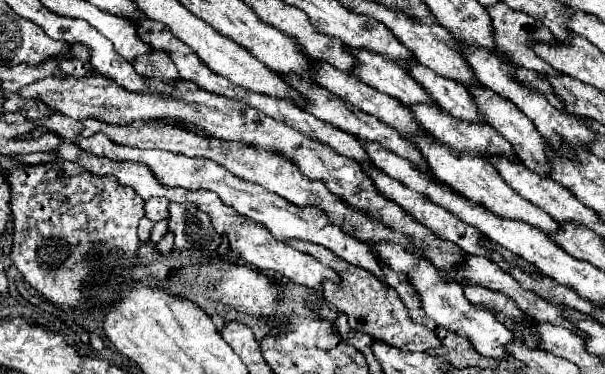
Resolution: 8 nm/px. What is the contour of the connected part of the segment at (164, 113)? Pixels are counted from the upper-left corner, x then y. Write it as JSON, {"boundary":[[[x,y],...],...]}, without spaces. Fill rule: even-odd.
{"boundary":[[[97,73],[93,77],[85,77],[85,79],[71,79],[71,77],[69,79],[57,79],[57,77],[41,79],[37,83],[31,83],[29,87],[23,87],[19,91],[19,95],[23,99],[41,99],[53,111],[69,115],[71,119],[97,117],[101,121],[117,123],[117,125],[125,125],[135,119],[167,119],[167,121],[175,121],[175,123],[195,125],[195,127],[203,129],[207,135],[217,137],[217,139],[243,141],[243,143],[251,143],[255,147],[275,149],[275,151],[283,153],[285,157],[293,159],[299,165],[299,171],[303,175],[307,175],[309,179],[321,179],[329,187],[329,191],[333,191],[335,195],[341,195],[341,199],[345,199],[347,203],[351,203],[359,209],[367,209],[375,219],[379,215],[381,221],[385,219],[383,223],[387,223],[395,231],[409,235],[413,239],[413,243],[417,243],[417,245],[423,243],[425,255],[431,259],[433,265],[451,267],[457,261],[461,261],[463,251],[457,245],[439,239],[429,229],[425,229],[421,223],[413,221],[411,215],[407,215],[397,203],[383,199],[383,195],[379,195],[373,181],[369,181],[369,177],[361,171],[359,163],[353,163],[353,159],[333,155],[333,151],[329,151],[329,147],[309,139],[307,135],[301,135],[299,131],[293,131],[293,127],[285,127],[283,123],[269,119],[269,115],[249,107],[247,103],[203,91],[195,83],[179,81],[177,87],[175,85],[171,87],[171,85],[165,85],[165,83],[159,83],[153,79],[145,79],[145,83],[149,83],[155,89],[155,91],[151,91],[151,97],[149,97],[149,93],[137,95],[137,93],[125,91],[125,89],[117,87],[117,83],[113,83],[111,79],[105,79],[103,75],[97,75]],[[165,93],[175,95],[177,99],[169,99],[169,97],[165,97]]]}

